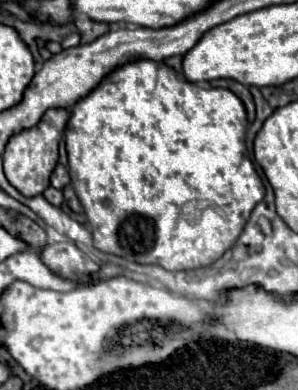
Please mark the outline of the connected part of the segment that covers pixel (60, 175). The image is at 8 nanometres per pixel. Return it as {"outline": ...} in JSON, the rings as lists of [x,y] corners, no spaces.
{"outline":[[[58,164],[58,166],[54,168],[54,172],[52,172],[50,182],[52,182],[52,186],[54,186],[54,188],[58,188],[58,190],[62,190],[64,186],[68,186],[68,184],[70,184],[70,178],[68,178],[68,180],[64,180],[64,172],[66,172],[66,168],[64,168],[62,164]]]}

